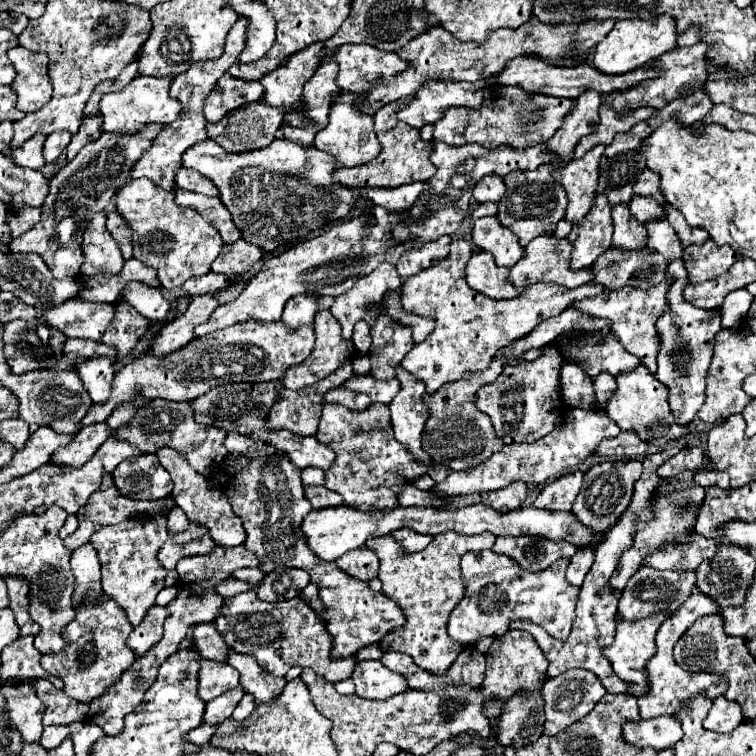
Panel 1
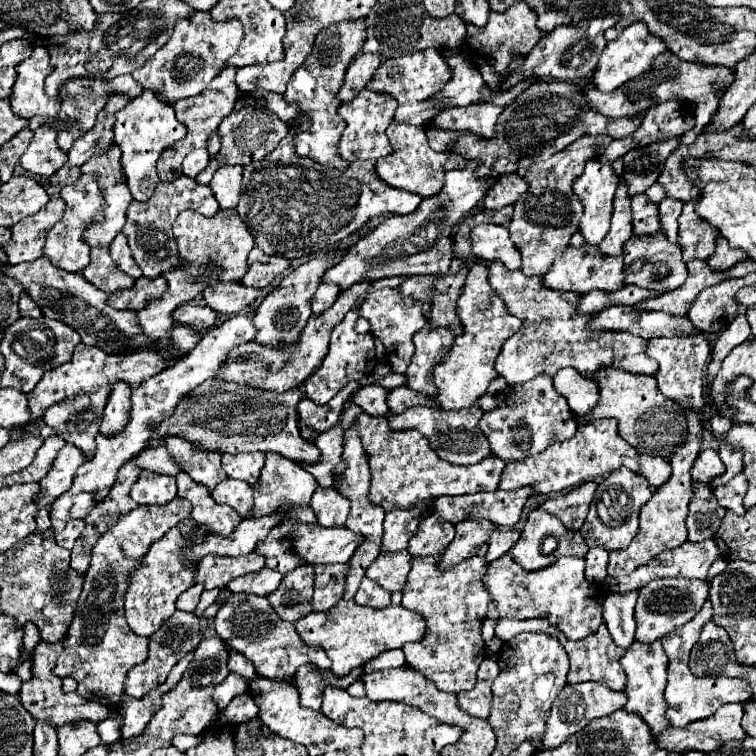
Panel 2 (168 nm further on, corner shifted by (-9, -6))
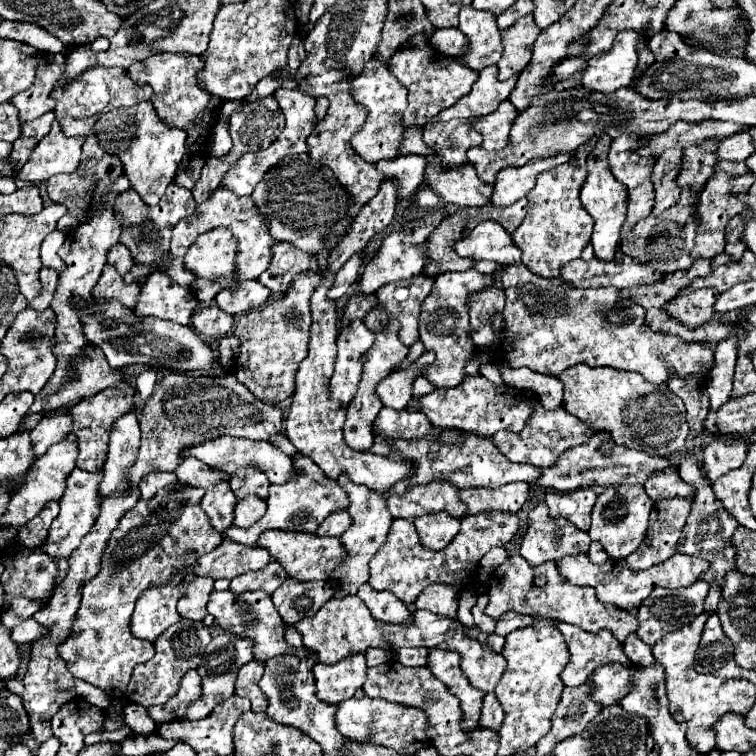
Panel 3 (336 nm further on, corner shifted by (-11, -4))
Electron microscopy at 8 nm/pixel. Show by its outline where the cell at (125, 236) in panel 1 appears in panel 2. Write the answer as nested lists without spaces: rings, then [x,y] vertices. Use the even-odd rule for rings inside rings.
[[[118,233],[118,237],[112,241],[110,257],[118,265],[118,269],[122,269],[126,275],[130,275],[134,279],[142,277],[142,271],[136,267],[136,261],[132,259],[132,253],[130,253],[130,247],[128,247],[128,241],[126,241],[124,233]]]

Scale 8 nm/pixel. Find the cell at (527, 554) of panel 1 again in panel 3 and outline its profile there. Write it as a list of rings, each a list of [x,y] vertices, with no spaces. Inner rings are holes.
[[[538,503],[530,513],[528,513],[528,531],[522,539],[520,555],[530,563],[530,565],[540,565],[546,561],[560,561],[566,555],[580,555],[588,553],[590,537],[576,529],[568,519],[564,517],[550,517],[546,503]]]

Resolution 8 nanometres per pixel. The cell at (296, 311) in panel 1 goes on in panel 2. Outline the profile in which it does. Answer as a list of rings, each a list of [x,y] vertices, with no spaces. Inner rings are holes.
[[[322,283],[312,297],[312,313],[320,313],[320,311],[326,311],[328,307],[332,307],[332,303],[340,295],[340,291],[342,291],[342,287],[338,287],[336,283]]]

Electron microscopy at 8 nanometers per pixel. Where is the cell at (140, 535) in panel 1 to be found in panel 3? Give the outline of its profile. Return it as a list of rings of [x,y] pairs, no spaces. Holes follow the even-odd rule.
[[[186,551],[180,555],[182,559],[182,567],[176,569],[176,573],[164,583],[164,585],[154,585],[148,587],[136,601],[136,609],[132,613],[130,619],[130,631],[134,637],[138,639],[146,639],[146,641],[154,641],[164,629],[168,629],[168,625],[180,621],[180,615],[176,611],[176,603],[178,599],[184,595],[184,591],[188,589],[188,585],[198,577],[196,575],[196,565],[198,565],[198,555],[194,551]]]

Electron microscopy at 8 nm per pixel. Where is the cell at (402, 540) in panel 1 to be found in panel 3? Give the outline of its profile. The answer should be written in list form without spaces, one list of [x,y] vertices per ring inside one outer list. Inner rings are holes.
[[[446,511],[424,515],[414,521],[414,527],[420,537],[420,545],[432,551],[444,549],[460,529],[460,521]]]

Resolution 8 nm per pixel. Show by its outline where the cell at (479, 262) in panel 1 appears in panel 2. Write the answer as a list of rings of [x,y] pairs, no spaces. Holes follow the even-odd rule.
[[[492,261],[490,269],[488,269],[488,281],[490,285],[496,289],[496,293],[504,299],[506,309],[510,315],[522,319],[522,327],[518,333],[514,333],[502,347],[498,359],[496,359],[496,371],[498,375],[502,375],[510,385],[516,383],[524,383],[530,381],[538,375],[550,375],[554,377],[558,369],[562,367],[572,367],[576,369],[582,377],[592,379],[594,373],[598,373],[602,367],[612,367],[612,369],[624,369],[636,375],[656,375],[658,371],[658,363],[654,363],[654,359],[650,359],[646,355],[646,339],[630,335],[630,333],[622,333],[622,331],[592,331],[590,319],[592,315],[578,315],[578,299],[580,293],[574,291],[554,291],[550,287],[546,287],[542,283],[542,277],[526,277],[520,269],[510,271],[506,269],[502,263]]]

